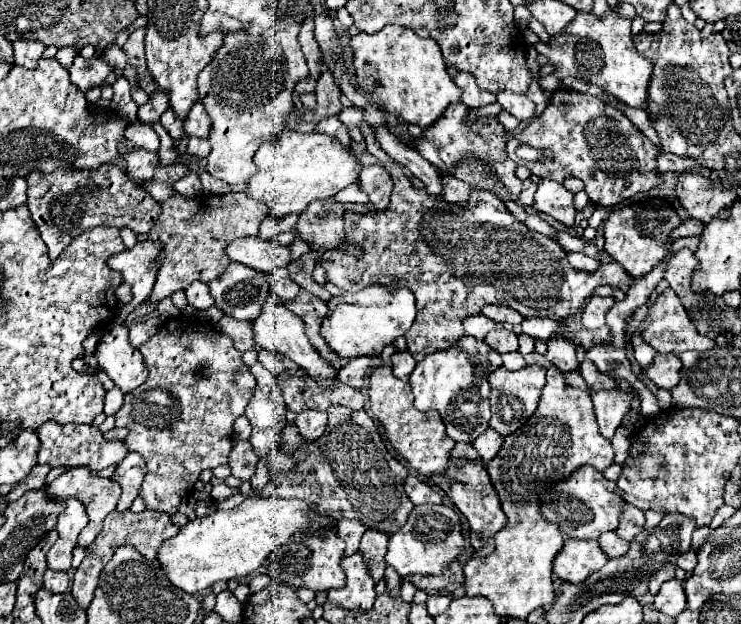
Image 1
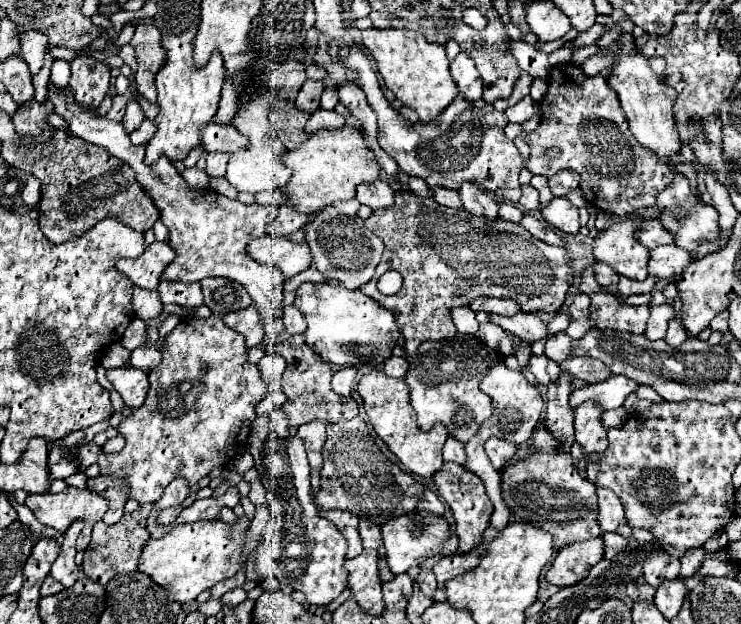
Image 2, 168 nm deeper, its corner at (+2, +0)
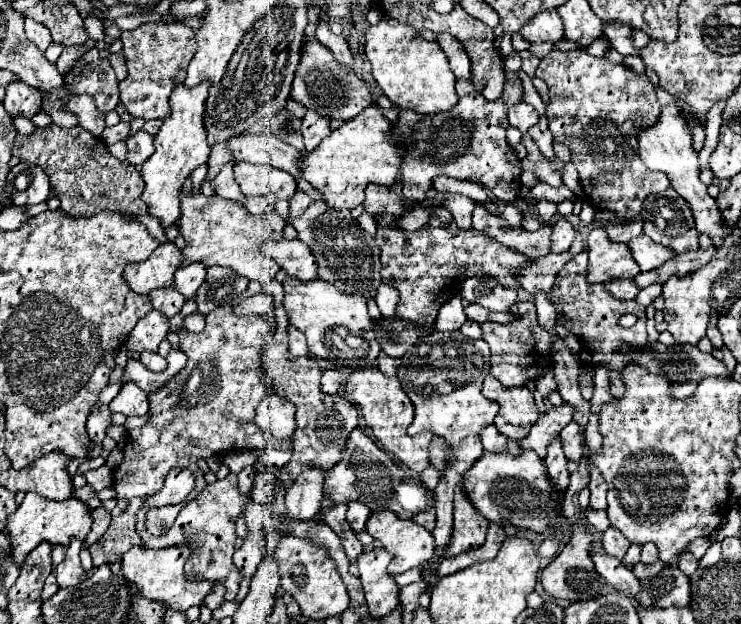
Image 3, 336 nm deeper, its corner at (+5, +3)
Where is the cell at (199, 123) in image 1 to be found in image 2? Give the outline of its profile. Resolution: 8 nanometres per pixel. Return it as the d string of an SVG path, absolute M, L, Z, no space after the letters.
M215 120L207 122L203 128L201 128L201 146L207 150L207 152L237 152L243 148L245 144L245 136L241 136L233 126L227 126L227 124L217 124Z

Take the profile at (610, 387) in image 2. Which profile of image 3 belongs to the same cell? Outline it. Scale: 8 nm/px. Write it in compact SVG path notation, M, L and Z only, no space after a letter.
M564 403L560 407L552 407L546 415L540 415L538 425L534 425L526 437L526 441L520 441L518 445L522 449L532 449L538 453L540 459L546 457L548 445L552 439L558 437L562 427L566 427L572 421L572 405Z

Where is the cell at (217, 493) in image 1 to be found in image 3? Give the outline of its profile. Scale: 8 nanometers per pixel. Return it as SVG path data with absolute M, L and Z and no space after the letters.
M230 473L228 477L224 477L224 479L220 479L212 485L206 485L206 489L182 509L174 527L162 537L154 537L145 529L145 514L149 510L148 505L150 505L148 499L150 499L150 496L147 497L143 507L140 507L138 513L136 513L136 530L138 535L142 537L142 545L146 549L164 549L164 547L170 547L170 545L188 545L190 557L188 557L186 567L184 567L186 577L190 581L222 583L226 587L226 599L234 601L236 595L238 595L238 589L240 589L240 581L242 581L240 571L232 563L234 543L236 543L236 519L242 515L246 503L252 499L250 493L248 495L240 493L238 477L234 473Z

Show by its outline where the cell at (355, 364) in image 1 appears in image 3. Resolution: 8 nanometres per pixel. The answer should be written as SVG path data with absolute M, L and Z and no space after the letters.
M328 369L328 371L322 373L320 387L322 387L324 393L338 393L338 389L340 389L340 381L342 381L340 371L336 371L336 369Z

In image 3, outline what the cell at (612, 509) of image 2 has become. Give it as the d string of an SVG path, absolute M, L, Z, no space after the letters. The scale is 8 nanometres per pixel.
M594 467L590 473L588 489L590 489L590 507L592 509L606 509L606 481L604 481L598 467Z

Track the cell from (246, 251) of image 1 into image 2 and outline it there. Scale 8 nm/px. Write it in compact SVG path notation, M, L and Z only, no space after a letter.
M263 236L247 244L247 254L259 264L271 264L281 270L285 278L291 278L311 266L311 252L307 244L295 244L289 238Z

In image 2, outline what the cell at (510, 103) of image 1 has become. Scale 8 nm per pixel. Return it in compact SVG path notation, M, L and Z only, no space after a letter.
M531 96L521 98L517 104L505 110L505 116L509 118L509 122L517 122L517 124L523 124L525 120L533 118L533 114L535 114L535 102L531 100Z

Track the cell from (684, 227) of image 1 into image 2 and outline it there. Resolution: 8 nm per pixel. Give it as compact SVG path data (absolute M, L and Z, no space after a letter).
M647 220L639 232L637 238L641 240L641 244L645 244L649 250L663 246L663 244L675 244L675 236L663 228L663 224L659 220Z

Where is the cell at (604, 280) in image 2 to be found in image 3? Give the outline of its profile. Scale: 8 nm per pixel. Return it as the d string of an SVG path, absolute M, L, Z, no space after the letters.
M632 279L610 281L610 283L606 283L606 289L608 289L608 293L612 293L618 299L636 299L636 295L640 291L636 281L632 281Z

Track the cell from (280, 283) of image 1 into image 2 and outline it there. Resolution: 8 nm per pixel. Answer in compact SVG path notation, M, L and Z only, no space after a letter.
M291 304L291 306L287 306L285 310L285 316L283 316L283 324L285 324L285 332L287 334L303 334L305 332L305 318L303 318L303 314Z

